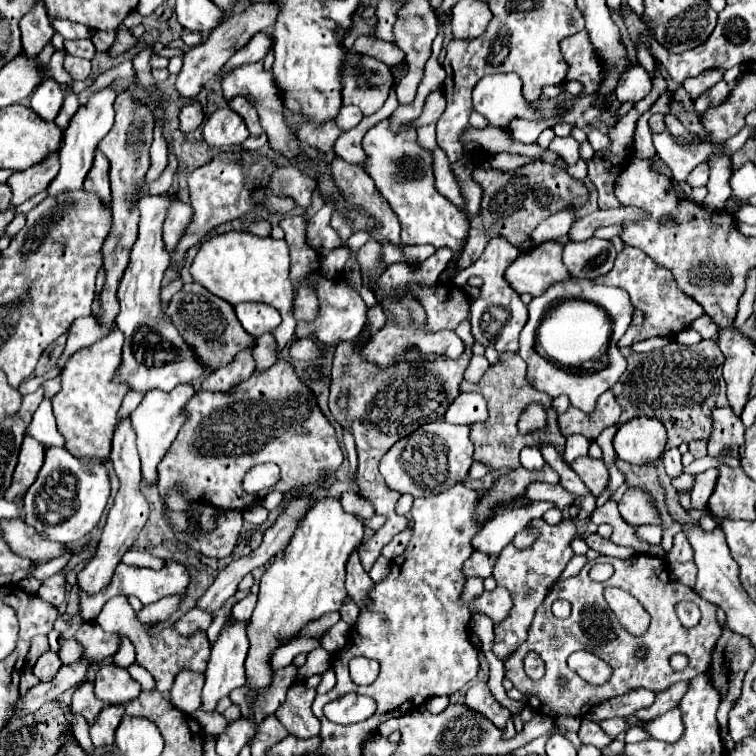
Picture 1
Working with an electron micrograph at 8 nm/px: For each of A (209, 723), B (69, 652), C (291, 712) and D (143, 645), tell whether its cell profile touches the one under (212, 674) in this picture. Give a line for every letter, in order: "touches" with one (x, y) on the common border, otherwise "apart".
A: touches (206, 711)
B: apart
C: apart
D: touches (208, 659)

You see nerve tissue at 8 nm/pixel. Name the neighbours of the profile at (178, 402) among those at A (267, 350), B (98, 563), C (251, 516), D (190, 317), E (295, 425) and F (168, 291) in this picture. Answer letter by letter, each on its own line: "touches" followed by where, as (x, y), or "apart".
A: apart
B: touches (136, 446)
C: apart
D: apart
E: touches (175, 436)
F: apart

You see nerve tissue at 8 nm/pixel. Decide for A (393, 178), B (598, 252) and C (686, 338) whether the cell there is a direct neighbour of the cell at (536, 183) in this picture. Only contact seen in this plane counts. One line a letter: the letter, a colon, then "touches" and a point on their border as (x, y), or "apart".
A: touches (468, 234)
B: apart
C: apart

